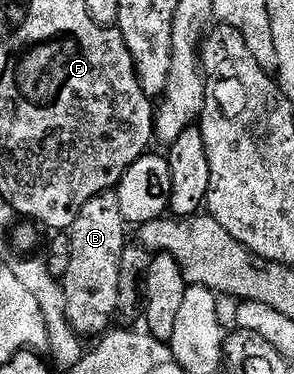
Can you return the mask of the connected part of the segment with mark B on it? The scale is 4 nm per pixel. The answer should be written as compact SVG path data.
M115 190L89 198L89 202L81 206L81 214L77 214L77 222L73 222L69 230L72 257L61 283L68 320L79 337L102 337L116 319L117 278L121 274L121 254L129 243L127 231L129 228L121 214L119 193Z

